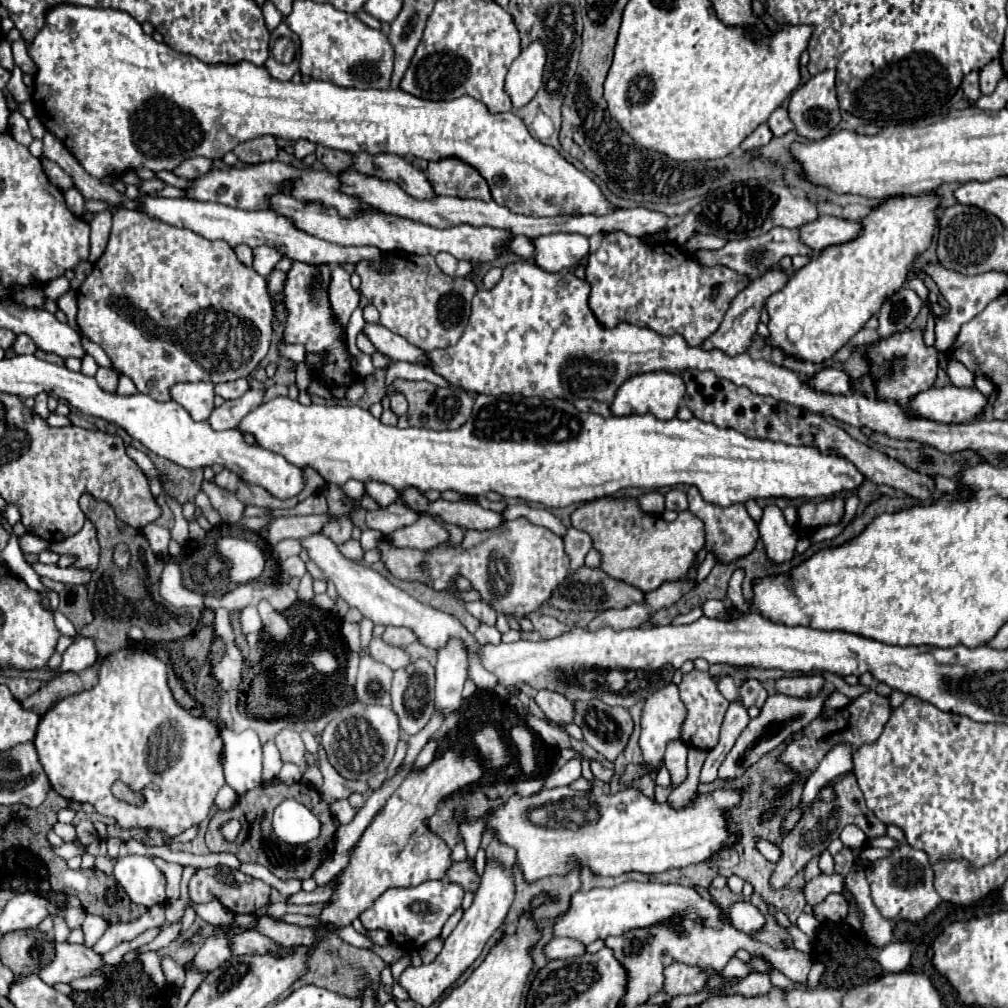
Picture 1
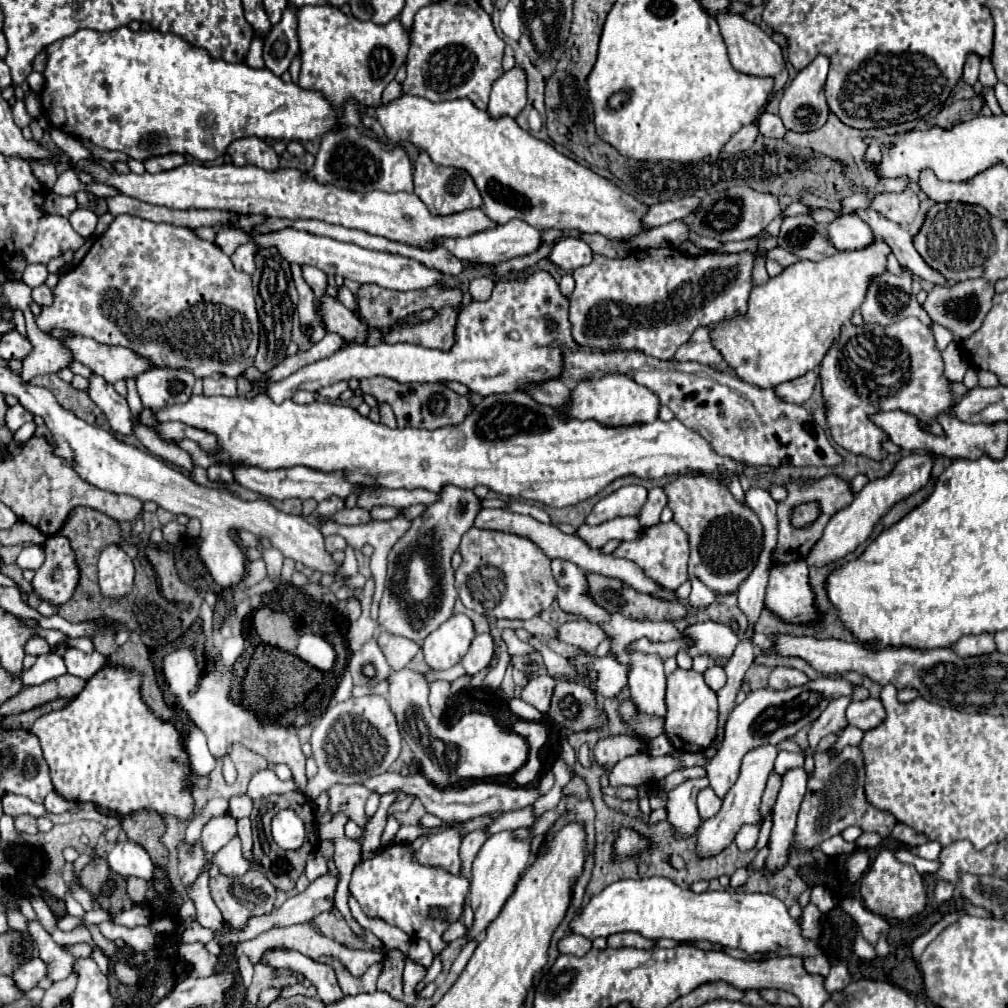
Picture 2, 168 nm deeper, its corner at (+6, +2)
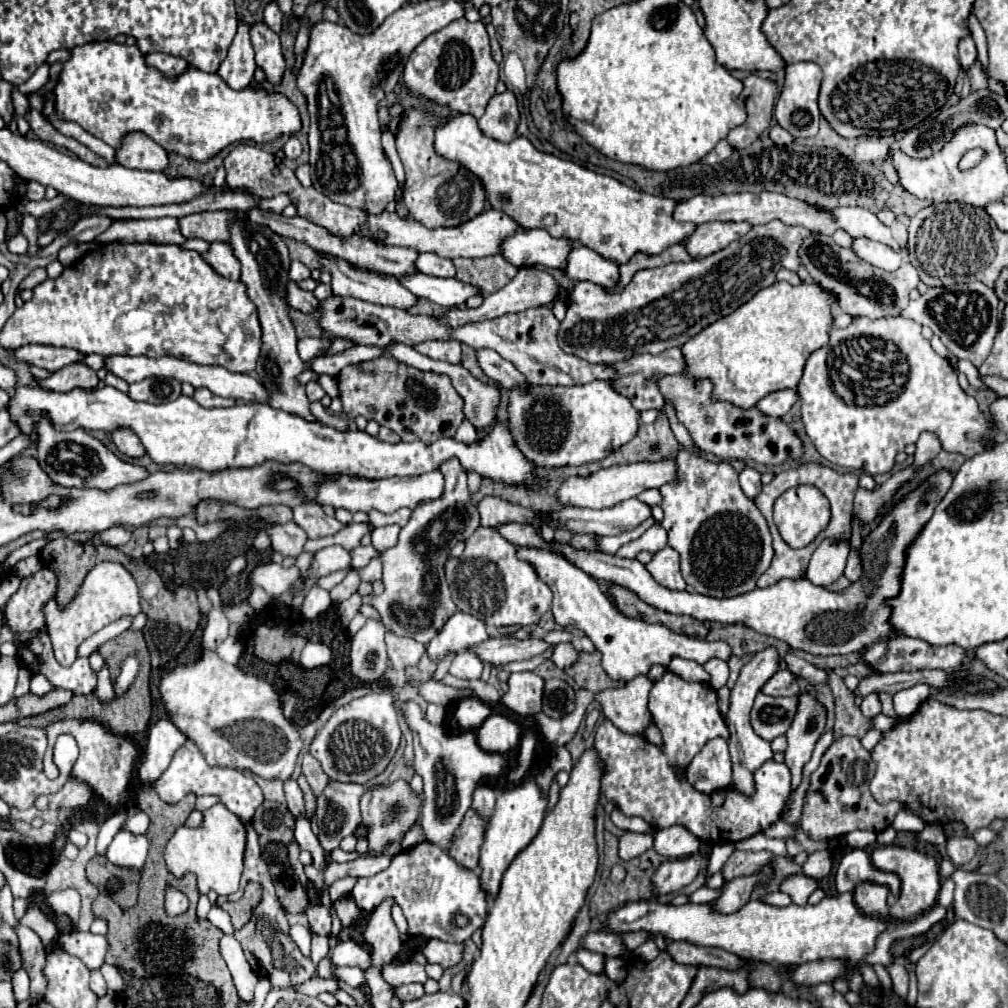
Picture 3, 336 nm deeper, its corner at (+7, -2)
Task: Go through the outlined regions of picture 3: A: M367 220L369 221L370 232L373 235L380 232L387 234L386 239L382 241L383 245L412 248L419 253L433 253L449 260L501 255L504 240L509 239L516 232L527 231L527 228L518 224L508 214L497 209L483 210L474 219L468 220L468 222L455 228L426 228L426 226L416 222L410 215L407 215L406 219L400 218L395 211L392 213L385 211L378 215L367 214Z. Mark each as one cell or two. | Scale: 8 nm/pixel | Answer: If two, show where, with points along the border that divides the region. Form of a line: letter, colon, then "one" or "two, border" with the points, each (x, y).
A: one

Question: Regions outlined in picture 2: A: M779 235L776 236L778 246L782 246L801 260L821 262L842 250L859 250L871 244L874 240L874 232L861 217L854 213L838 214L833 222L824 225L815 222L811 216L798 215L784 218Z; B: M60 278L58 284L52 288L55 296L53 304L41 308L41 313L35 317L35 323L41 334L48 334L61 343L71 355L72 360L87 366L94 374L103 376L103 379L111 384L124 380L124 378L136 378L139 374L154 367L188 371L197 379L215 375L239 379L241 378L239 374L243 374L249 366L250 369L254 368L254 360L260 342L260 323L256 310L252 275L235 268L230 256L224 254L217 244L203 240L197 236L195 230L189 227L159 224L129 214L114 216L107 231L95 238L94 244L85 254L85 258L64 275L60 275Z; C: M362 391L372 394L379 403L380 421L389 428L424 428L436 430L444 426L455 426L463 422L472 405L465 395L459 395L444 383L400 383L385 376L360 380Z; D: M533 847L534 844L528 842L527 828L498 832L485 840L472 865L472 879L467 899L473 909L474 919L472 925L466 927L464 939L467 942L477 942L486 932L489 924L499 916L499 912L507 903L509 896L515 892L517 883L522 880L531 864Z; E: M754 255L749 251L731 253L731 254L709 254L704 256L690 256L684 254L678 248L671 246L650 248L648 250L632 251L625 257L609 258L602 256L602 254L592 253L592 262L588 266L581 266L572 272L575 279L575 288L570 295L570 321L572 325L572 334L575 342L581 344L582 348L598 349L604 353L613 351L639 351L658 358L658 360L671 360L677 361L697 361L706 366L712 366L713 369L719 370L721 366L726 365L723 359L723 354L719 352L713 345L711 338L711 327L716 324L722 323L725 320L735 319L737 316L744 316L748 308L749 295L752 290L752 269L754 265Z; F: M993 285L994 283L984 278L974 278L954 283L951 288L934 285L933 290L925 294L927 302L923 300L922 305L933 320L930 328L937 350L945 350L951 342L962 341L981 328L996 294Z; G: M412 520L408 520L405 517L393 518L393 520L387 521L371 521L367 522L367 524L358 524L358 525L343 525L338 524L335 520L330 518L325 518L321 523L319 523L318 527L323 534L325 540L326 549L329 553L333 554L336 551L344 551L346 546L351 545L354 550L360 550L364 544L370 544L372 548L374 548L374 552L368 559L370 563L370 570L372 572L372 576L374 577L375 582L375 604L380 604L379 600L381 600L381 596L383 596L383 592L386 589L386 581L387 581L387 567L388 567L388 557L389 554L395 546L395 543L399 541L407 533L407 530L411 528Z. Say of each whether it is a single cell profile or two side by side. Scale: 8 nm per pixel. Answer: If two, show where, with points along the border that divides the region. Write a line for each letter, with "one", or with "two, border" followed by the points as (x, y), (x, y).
A: two, border (826, 225), (826, 239), (837, 250)
B: two, border (48, 333), (53, 327), (59, 327), (106, 345), (123, 345), (154, 366)
C: two, border (379, 404), (382, 401), (386, 401), (390, 405), (397, 426)
D: one
E: two, border (710, 327), (708, 325), (700, 326), (674, 352), (674, 358)
F: two, border (933, 322), (946, 326), (954, 334), (956, 340)
G: two, border (324, 537), (337, 534), (348, 544)

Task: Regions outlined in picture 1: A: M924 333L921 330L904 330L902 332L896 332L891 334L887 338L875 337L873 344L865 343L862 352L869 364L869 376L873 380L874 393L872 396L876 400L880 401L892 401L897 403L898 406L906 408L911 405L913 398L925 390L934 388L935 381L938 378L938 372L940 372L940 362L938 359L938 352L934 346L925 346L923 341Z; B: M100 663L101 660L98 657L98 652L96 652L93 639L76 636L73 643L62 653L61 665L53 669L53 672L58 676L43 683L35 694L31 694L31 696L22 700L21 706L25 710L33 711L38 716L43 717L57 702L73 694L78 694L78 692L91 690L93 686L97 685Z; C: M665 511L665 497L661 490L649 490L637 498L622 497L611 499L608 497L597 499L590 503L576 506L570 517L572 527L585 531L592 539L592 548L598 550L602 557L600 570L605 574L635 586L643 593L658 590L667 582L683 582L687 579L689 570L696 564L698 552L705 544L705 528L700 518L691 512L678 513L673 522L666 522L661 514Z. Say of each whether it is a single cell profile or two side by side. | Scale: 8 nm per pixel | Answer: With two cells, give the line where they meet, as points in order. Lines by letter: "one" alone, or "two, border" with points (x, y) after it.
A: one
B: two, border (99, 660), (85, 669), (58, 674)
C: two, border (636, 498), (638, 506), (645, 513), (653, 513), (660, 516)

